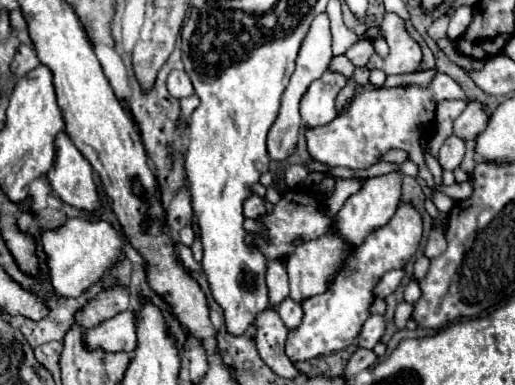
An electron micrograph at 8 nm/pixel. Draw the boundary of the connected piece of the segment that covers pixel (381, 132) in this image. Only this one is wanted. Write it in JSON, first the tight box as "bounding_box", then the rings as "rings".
{"bounding_box":[307,74,465,190],"rings":[[[437,74],[429,88],[377,88],[363,90],[351,104],[351,110],[339,114],[333,122],[325,126],[307,128],[307,150],[313,160],[327,166],[345,166],[351,170],[365,170],[377,162],[377,158],[389,148],[401,148],[409,152],[409,158],[419,166],[421,178],[425,184],[435,190],[431,172],[425,166],[421,148],[419,148],[419,128],[423,134],[431,134],[435,108],[441,100],[463,100],[465,94],[461,86],[447,74]]]}

